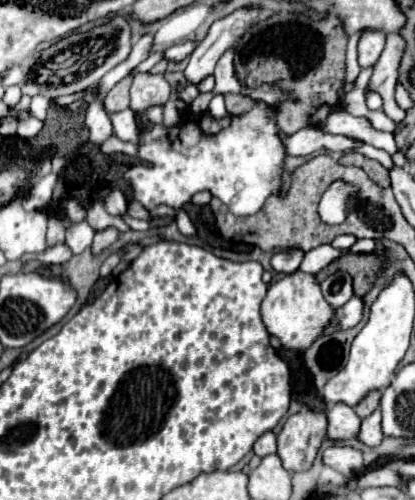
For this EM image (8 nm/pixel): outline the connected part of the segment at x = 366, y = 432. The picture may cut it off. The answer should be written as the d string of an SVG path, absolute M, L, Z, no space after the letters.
M373 410L367 418L361 420L361 430L357 434L357 438L367 444L367 446L377 446L383 440L381 434L381 412Z

